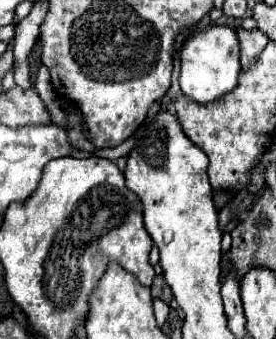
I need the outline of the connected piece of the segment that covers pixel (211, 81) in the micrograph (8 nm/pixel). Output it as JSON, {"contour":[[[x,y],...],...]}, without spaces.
{"contour":[[[209,25],[205,31],[199,31],[191,37],[181,51],[181,91],[191,97],[195,103],[209,105],[215,99],[227,95],[235,89],[241,75],[239,61],[239,37],[237,31],[225,25]]]}

